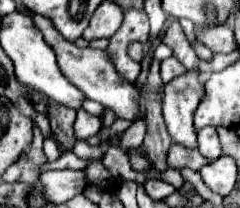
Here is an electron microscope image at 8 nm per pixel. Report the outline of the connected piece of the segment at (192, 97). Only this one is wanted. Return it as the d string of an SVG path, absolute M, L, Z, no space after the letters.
M188 70L164 86L164 120L168 134L176 144L188 148L196 146L196 128L192 118L202 94L204 86L198 80L198 70Z

